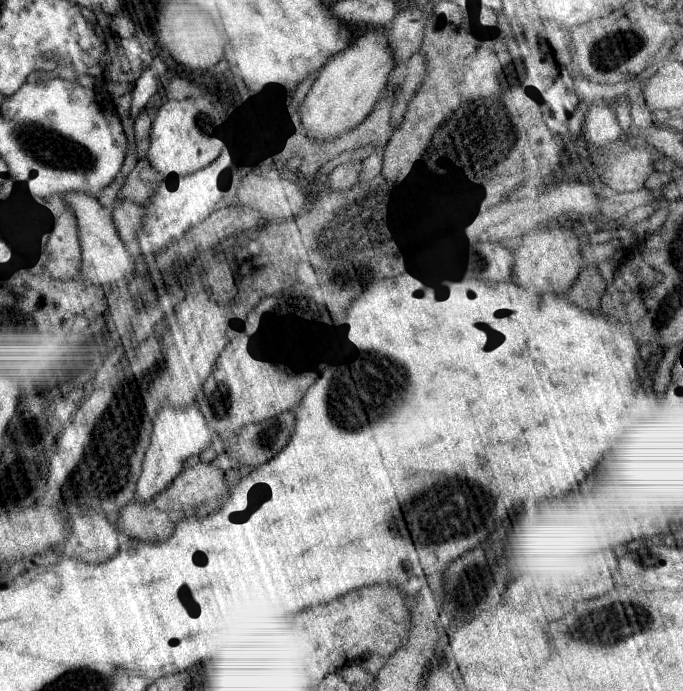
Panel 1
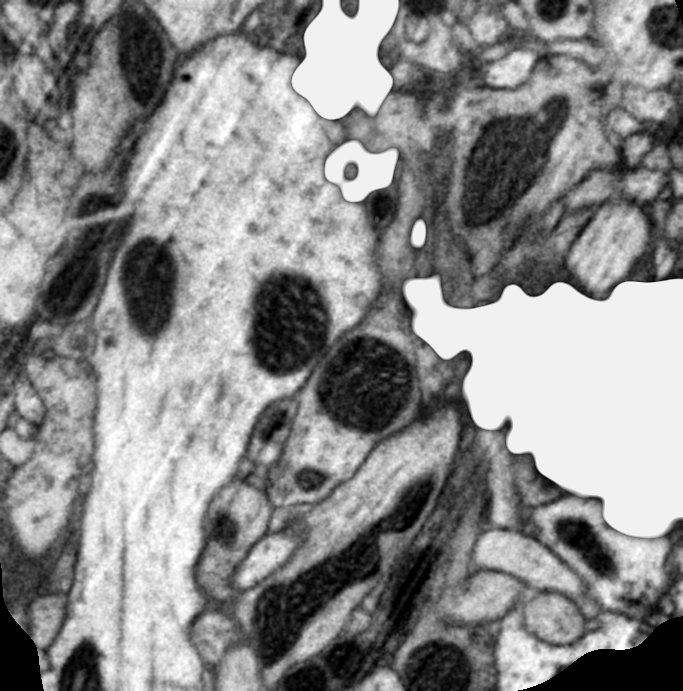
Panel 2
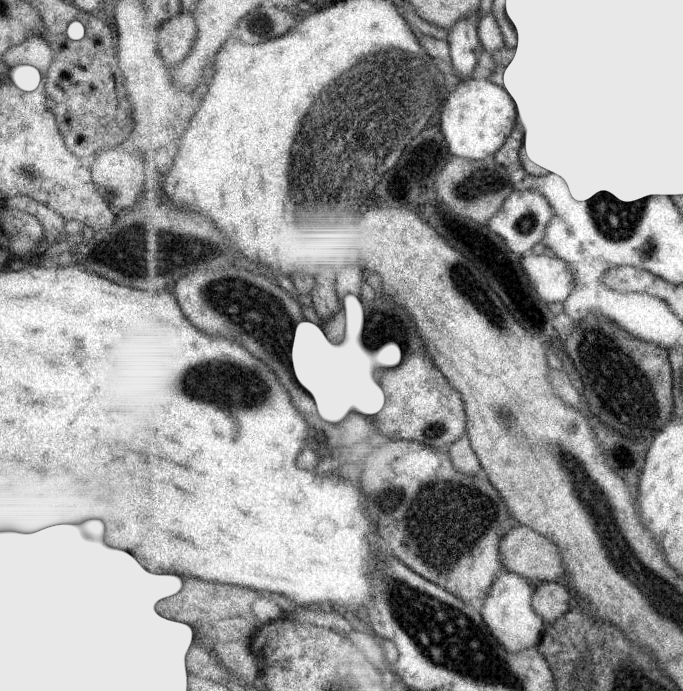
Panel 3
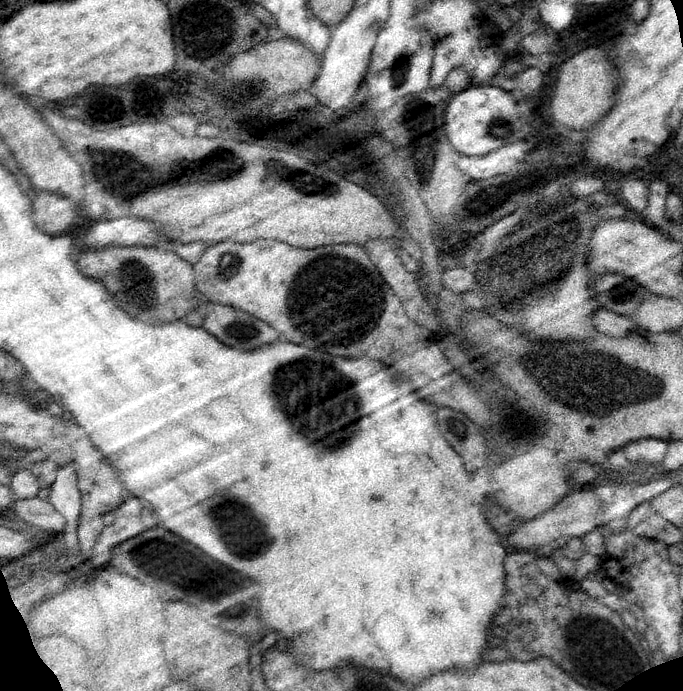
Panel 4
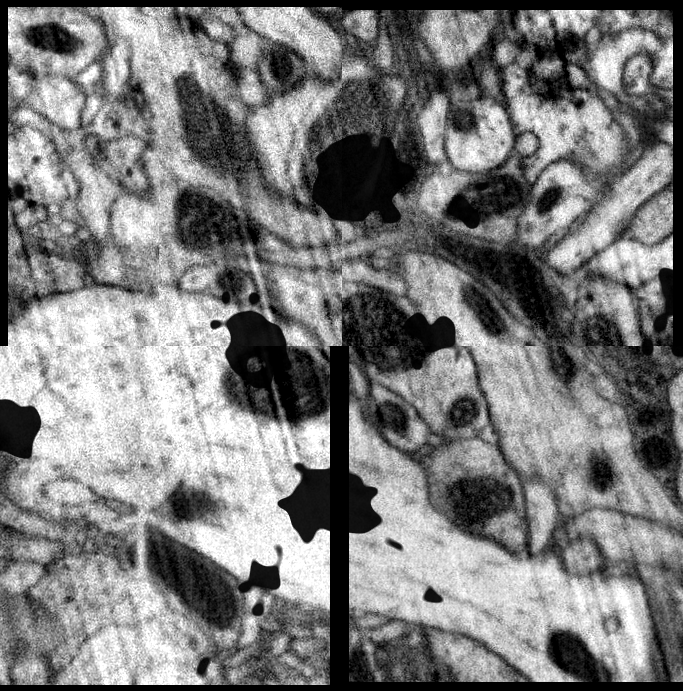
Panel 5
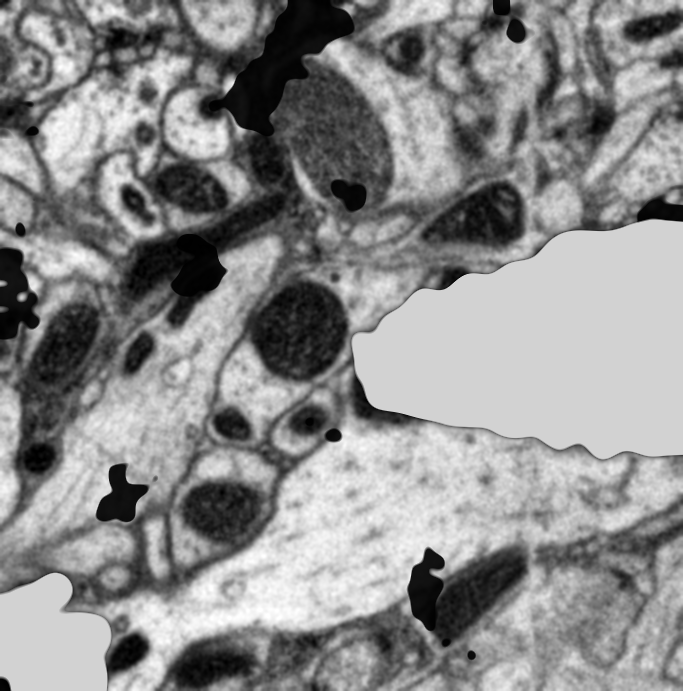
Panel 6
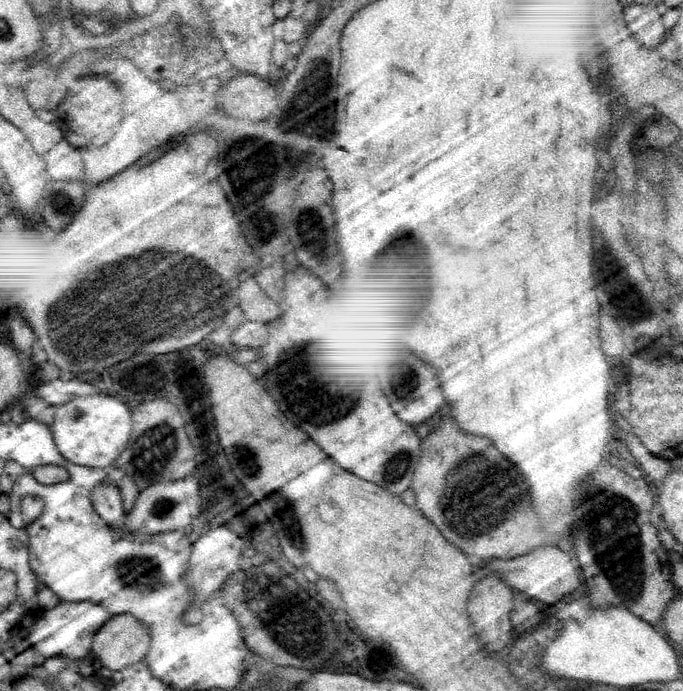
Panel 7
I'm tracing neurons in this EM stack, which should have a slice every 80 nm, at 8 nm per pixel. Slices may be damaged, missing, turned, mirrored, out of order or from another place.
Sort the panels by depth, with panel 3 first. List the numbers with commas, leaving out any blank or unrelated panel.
3, 7, 6, 5, 4, 2, 1

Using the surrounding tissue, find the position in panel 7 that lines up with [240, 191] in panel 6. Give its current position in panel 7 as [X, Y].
[167, 408]

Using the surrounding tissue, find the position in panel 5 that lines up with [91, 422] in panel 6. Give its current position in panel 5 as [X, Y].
[598, 412]

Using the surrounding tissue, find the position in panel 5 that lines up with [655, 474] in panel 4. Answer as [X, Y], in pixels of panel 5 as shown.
[104, 116]

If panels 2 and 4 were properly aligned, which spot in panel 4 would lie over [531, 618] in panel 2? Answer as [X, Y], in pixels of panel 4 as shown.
[315, 13]

